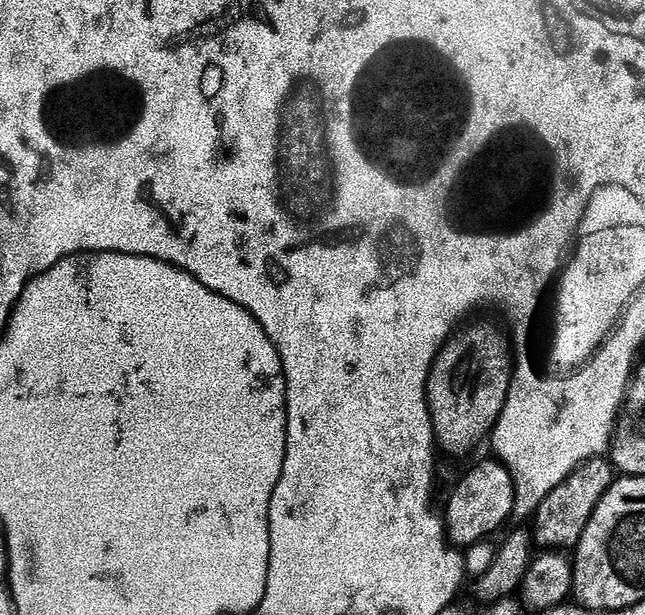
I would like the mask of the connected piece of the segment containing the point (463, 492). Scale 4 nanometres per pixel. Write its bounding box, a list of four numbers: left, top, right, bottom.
[446,459,517,546]

